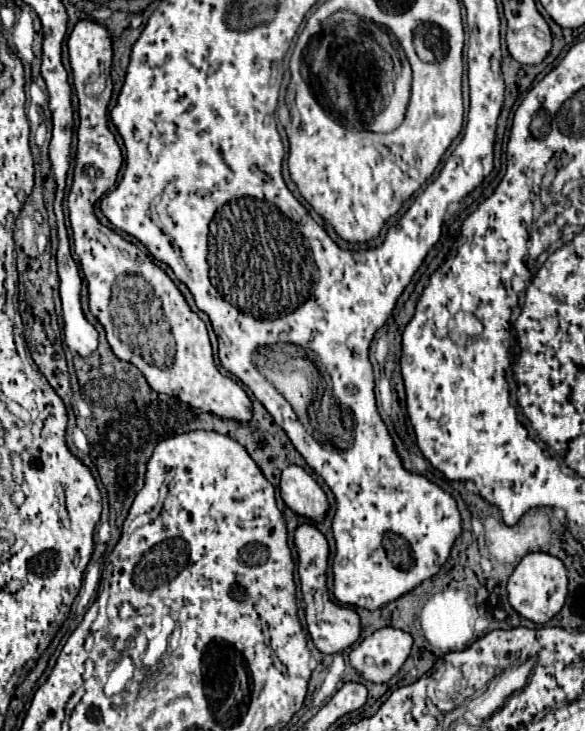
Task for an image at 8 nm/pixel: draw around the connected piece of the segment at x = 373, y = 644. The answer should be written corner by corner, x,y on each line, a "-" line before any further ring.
382,627
352,649
350,663
368,681
384,683
404,665
412,643
410,633
396,627

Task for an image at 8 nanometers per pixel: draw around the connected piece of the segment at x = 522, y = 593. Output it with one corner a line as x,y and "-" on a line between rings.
536,551
536,553
528,553
522,557
522,561
518,563
518,567
514,569
514,573
508,579
508,599
510,605
526,619
534,621
534,623
546,623
548,619
552,619
564,605
568,595
568,575
566,575
566,567
564,563
544,551

